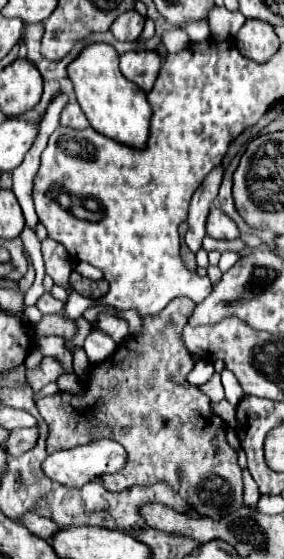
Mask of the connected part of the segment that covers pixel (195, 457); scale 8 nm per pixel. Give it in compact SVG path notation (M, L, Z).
M187 297L173 299L159 315L143 317L143 327L137 335L129 335L111 357L97 365L89 365L83 379L81 393L53 393L37 401L41 417L49 423L47 453L73 449L85 445L87 441L109 437L119 441L127 451L127 465L117 475L103 476L105 489L123 491L133 485L153 485L165 481L179 493L197 513L209 517L221 517L243 503L243 483L241 467L237 463L237 451L229 447L225 439L225 421L213 415L211 399L197 387L187 381L187 375L193 371L195 363L189 357L189 351L179 345L179 333L189 321L195 301Z

